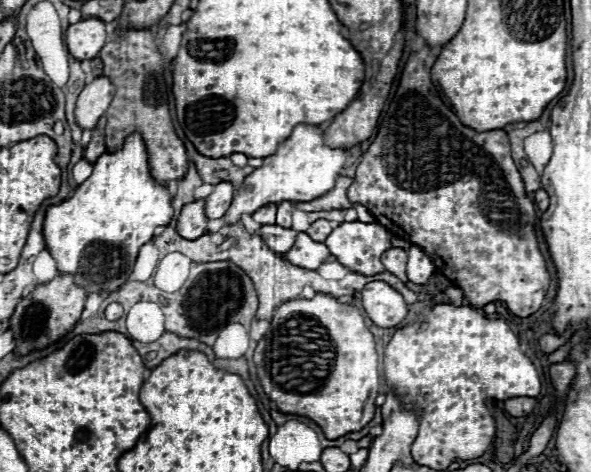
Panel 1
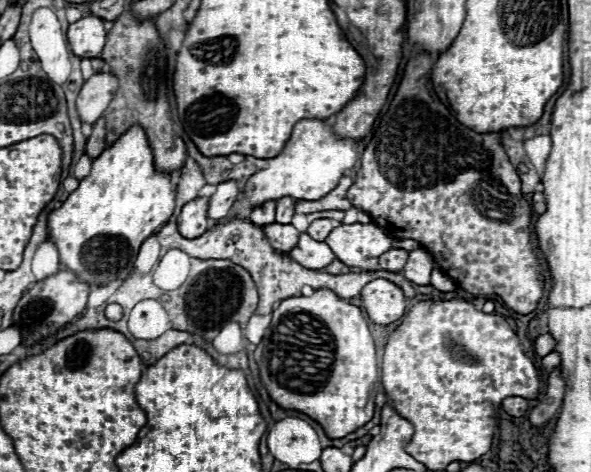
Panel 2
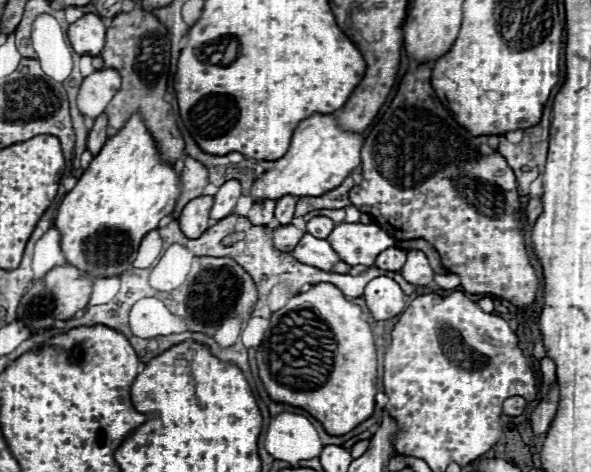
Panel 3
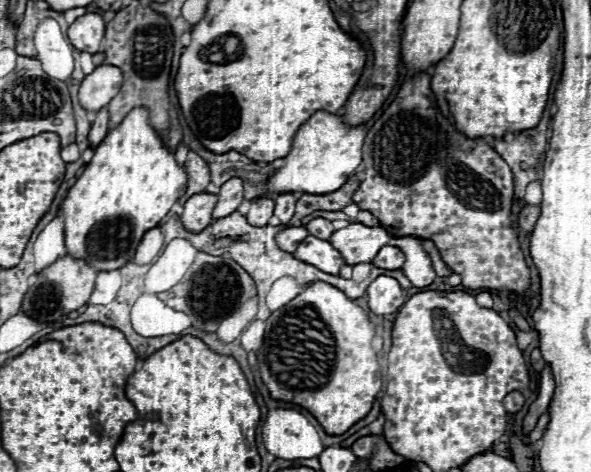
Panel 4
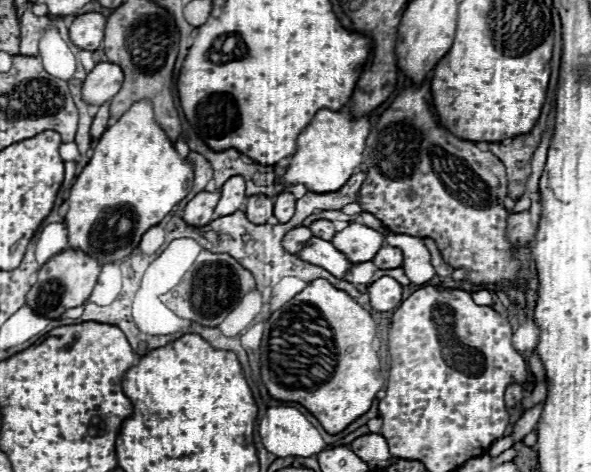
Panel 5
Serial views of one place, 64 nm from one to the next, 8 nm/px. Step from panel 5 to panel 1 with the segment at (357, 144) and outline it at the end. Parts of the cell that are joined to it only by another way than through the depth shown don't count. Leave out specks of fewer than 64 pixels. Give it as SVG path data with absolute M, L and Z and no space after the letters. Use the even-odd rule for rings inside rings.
M296 126L292 134L278 144L278 150L272 156L266 156L264 164L246 176L242 186L236 190L228 212L224 214L224 222L234 226L240 222L242 214L254 214L266 204L280 204L284 200L310 202L322 196L332 188L340 168L344 168L348 158L350 150L334 150L324 144L322 130L318 126Z

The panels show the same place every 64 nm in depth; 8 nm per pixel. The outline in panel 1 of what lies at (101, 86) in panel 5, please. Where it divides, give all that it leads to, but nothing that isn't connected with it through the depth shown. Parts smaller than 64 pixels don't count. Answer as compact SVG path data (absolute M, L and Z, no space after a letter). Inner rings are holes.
M98 76L90 84L86 84L86 88L78 96L74 110L76 124L84 130L94 130L98 118L108 110L112 96L114 96L114 86L104 76Z

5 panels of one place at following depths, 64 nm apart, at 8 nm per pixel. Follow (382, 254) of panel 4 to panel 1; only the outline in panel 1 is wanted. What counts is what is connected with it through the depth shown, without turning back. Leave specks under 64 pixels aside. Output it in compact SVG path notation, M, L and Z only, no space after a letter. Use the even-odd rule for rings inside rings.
M390 248L382 256L382 264L386 270L394 276L398 276L402 282L408 282L406 278L406 262L408 262L408 252L404 248Z

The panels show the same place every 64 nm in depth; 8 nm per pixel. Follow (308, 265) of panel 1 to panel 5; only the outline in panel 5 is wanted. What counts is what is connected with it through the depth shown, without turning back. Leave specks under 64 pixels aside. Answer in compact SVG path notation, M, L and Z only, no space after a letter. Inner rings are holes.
M312 236L304 244L304 248L298 252L298 258L332 272L332 276L336 276L336 278L342 278L346 274L346 270L352 268L352 264L346 260L346 256L342 252L338 252L330 242L316 238L316 236Z

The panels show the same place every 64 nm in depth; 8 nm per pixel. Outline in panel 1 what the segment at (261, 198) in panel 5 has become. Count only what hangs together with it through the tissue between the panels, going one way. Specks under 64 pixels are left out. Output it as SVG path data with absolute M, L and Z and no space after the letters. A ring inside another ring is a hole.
M268 204L268 208L260 208L260 212L254 212L252 218L258 224L274 224L276 222L276 204Z

